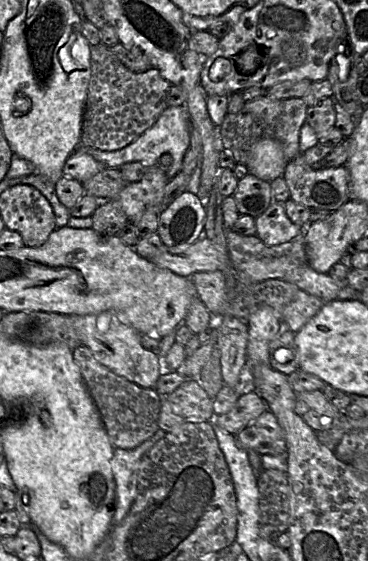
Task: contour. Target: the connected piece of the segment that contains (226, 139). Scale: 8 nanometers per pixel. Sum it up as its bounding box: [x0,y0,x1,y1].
[220,97,307,165]

